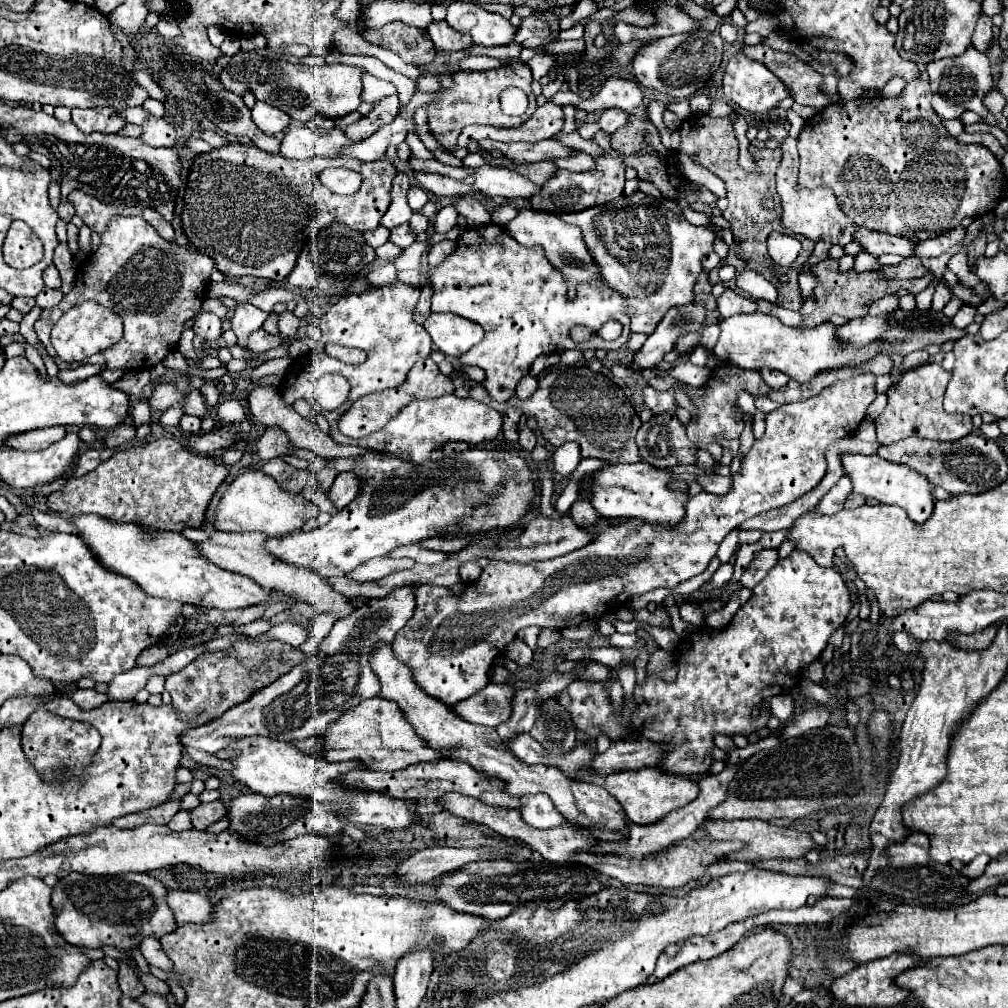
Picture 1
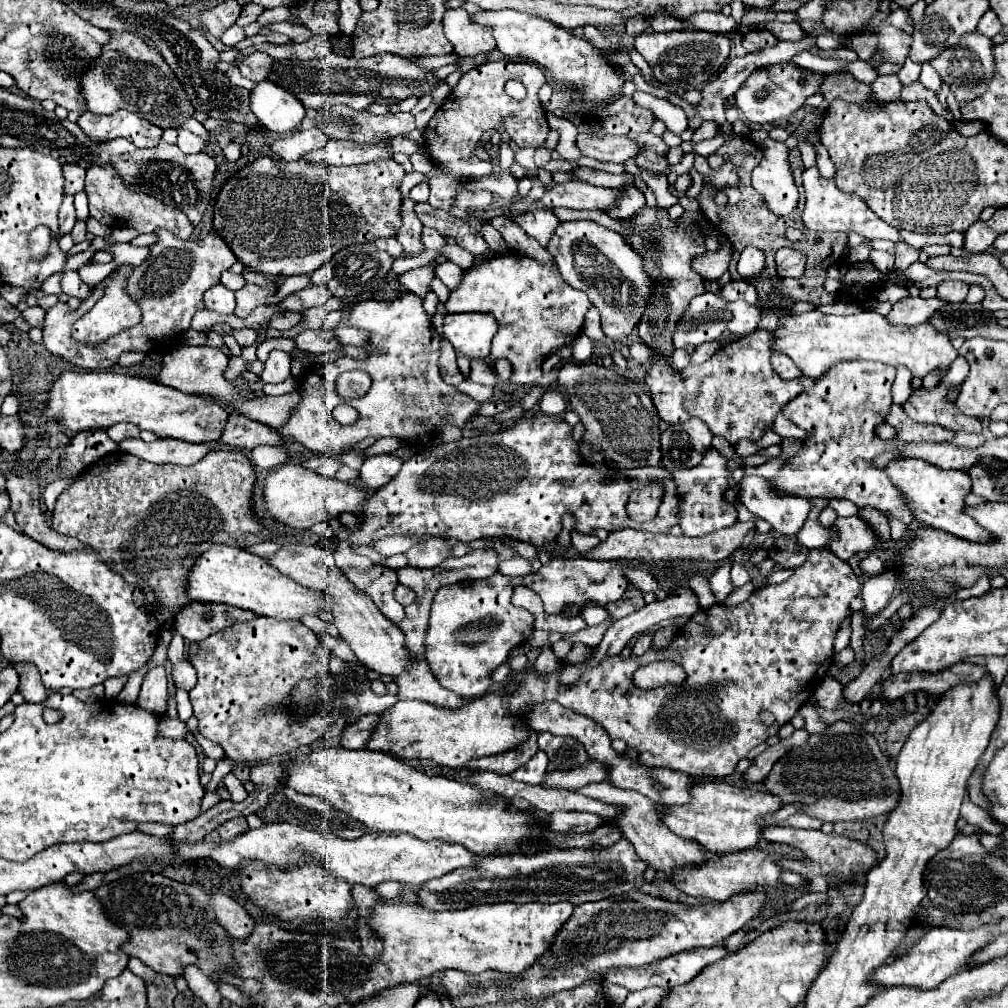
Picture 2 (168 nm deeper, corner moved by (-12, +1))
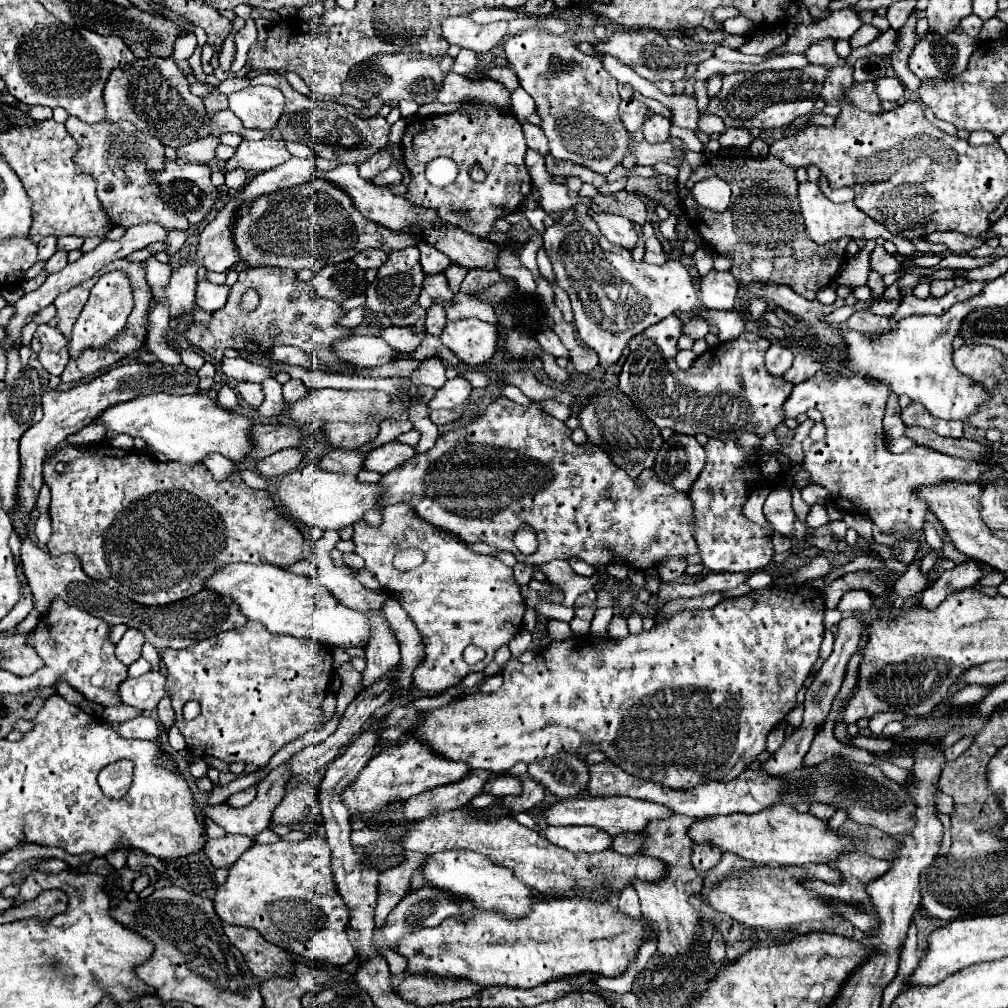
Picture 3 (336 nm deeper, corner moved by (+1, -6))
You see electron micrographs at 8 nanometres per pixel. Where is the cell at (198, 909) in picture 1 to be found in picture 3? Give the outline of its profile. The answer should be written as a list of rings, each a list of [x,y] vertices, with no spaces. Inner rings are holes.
[[[222,922],[222,928],[230,942],[242,952],[246,966],[258,976],[258,978],[270,978],[284,974],[288,976],[292,972],[290,960],[292,956],[280,950],[278,946],[266,942],[258,930],[254,928],[244,928],[244,926],[234,926]]]

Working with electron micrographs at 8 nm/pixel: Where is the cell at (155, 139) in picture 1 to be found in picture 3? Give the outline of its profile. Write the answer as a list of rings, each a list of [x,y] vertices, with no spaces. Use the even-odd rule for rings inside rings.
[[[206,136],[202,140],[194,140],[190,144],[184,144],[176,148],[176,156],[182,162],[198,162],[198,164],[210,164],[214,160],[214,150],[218,146],[216,136]]]

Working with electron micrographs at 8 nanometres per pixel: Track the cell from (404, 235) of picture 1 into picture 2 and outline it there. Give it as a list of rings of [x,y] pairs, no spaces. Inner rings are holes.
[[[429,227],[423,229],[423,239],[421,241],[423,241],[425,249],[433,249],[433,251],[439,251],[439,249],[443,249],[447,245],[445,237],[441,233],[437,233],[435,229],[429,229]]]

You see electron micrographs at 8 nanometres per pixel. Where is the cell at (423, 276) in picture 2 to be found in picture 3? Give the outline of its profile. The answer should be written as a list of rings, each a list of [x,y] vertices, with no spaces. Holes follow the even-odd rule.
[[[426,274],[424,282],[422,282],[422,292],[420,292],[416,304],[426,310],[426,308],[432,306],[434,300],[442,300],[444,302],[450,296],[452,296],[452,290],[448,288],[448,282],[446,282],[444,274],[436,274],[436,276]]]

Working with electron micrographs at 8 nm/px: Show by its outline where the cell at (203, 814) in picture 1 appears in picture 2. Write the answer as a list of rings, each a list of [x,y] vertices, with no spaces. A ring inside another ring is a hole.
[[[237,817],[237,819],[231,819],[227,823],[223,823],[219,827],[219,835],[223,841],[231,841],[231,837],[237,837],[239,833],[245,833],[249,829],[245,817]]]

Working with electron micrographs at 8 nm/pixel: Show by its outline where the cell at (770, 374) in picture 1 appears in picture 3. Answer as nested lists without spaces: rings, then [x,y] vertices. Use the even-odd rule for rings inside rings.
[[[772,344],[766,352],[766,370],[772,376],[782,376],[792,366],[792,352],[778,344]]]

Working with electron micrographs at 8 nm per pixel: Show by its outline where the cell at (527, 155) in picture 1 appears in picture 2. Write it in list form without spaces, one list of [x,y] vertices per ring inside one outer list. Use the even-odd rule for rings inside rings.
[[[579,133],[577,147],[585,157],[593,157],[597,161],[613,161],[625,163],[627,159],[641,153],[641,145],[629,137],[599,137],[589,133]]]

